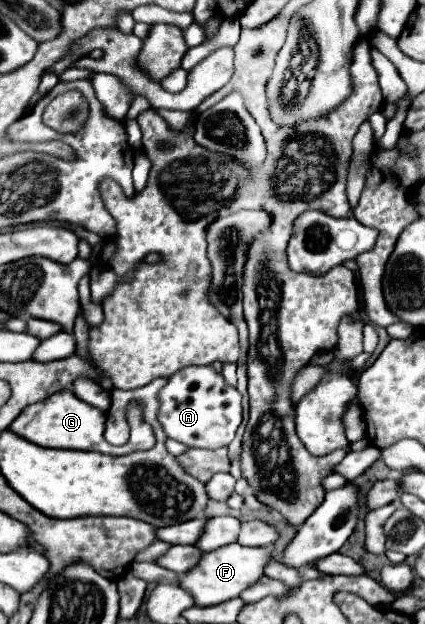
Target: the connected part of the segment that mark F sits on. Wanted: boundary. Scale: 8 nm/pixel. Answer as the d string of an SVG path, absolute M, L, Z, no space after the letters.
M228 544L224 548L212 550L204 554L204 560L192 570L180 576L180 586L186 588L198 606L214 606L222 604L226 600L238 598L242 590L250 588L264 576L264 568L272 562L272 550L270 548L250 548L240 544Z

